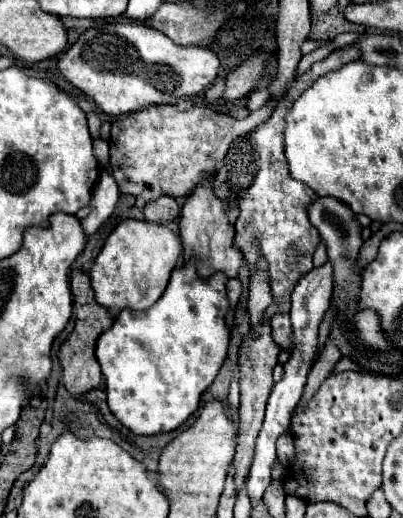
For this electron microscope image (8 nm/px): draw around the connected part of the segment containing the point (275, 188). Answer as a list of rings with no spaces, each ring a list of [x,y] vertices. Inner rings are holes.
[[[353,46],[339,48],[331,52],[325,60],[315,62],[305,74],[301,74],[283,100],[279,100],[275,112],[267,122],[257,126],[245,136],[239,136],[233,140],[227,156],[225,156],[225,166],[217,170],[215,180],[213,180],[213,192],[215,196],[227,204],[237,204],[239,208],[239,218],[235,222],[235,248],[243,252],[247,260],[247,268],[253,274],[257,268],[255,264],[259,258],[267,260],[269,264],[269,286],[273,294],[273,304],[265,310],[263,318],[269,320],[277,312],[289,312],[291,308],[291,292],[299,278],[303,278],[307,272],[311,272],[313,262],[313,250],[321,242],[319,232],[315,226],[309,222],[307,208],[311,202],[315,202],[319,196],[307,188],[303,182],[291,178],[287,160],[283,154],[283,122],[287,110],[293,106],[293,102],[307,90],[317,78],[335,72],[349,64],[351,60],[359,58],[359,50]],[[291,252],[297,252],[297,262],[291,262]]]

